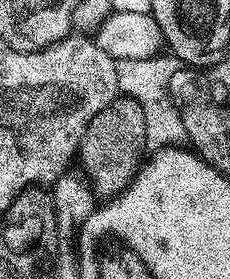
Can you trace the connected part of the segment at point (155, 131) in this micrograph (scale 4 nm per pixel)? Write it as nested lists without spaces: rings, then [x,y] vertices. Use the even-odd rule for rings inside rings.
[[[159,54],[152,59],[122,59],[115,61],[119,91],[140,104],[144,110],[145,142],[149,151],[177,147],[183,143],[186,131],[181,111],[170,96],[172,76],[180,70],[180,62],[172,54]]]

